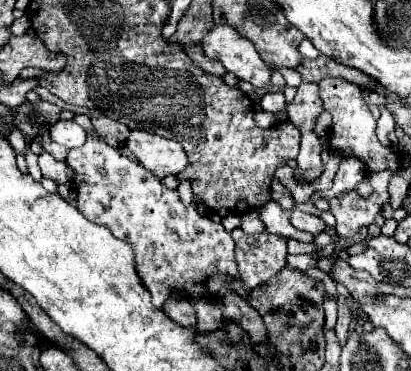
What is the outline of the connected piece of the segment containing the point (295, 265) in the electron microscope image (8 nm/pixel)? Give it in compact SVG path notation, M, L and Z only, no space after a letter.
M288 255L288 267L292 267L292 269L300 269L300 271L306 271L306 269L312 269L312 267L316 267L318 265L318 257L316 257L316 261L312 261L312 255Z

